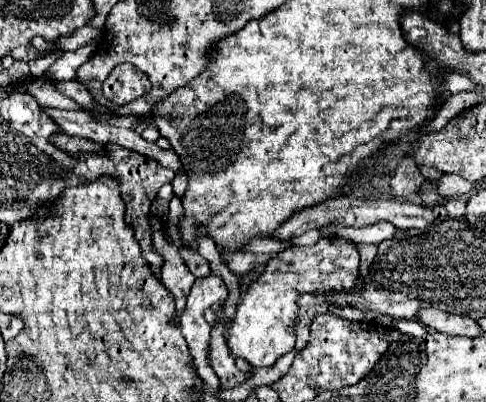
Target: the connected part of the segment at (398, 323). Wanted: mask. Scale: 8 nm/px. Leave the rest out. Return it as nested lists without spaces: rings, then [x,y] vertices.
[[[399,319],[394,320],[392,327],[417,339],[422,339],[427,334],[426,328],[417,322],[416,319]]]

